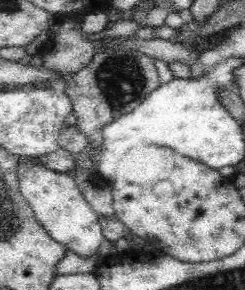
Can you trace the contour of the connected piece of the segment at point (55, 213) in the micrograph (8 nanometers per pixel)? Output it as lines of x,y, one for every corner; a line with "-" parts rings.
33,158
19,162
17,175
20,192
49,237
60,242
67,250
81,255
83,259
91,259
91,255
96,255
104,241
99,215
88,204
72,176
49,169
37,158
34,162

